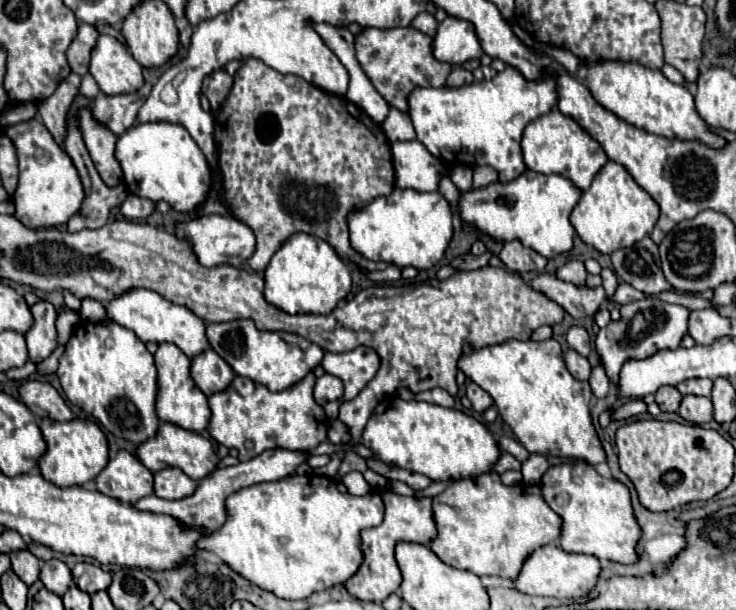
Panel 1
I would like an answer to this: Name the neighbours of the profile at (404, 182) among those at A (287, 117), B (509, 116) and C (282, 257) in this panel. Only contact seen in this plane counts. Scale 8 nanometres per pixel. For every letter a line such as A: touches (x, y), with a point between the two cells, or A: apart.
A: touches (392, 165)
B: touches (432, 154)
C: apart

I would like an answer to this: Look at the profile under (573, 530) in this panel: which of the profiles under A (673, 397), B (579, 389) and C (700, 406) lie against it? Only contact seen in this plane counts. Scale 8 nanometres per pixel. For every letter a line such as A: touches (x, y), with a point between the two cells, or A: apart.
A: apart
B: touches (581, 459)
C: apart

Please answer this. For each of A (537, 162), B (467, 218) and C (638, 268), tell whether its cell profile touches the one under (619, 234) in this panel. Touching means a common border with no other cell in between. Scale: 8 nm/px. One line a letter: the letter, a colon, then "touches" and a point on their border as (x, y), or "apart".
A: touches (594, 176)
B: touches (570, 212)
C: touches (629, 246)

